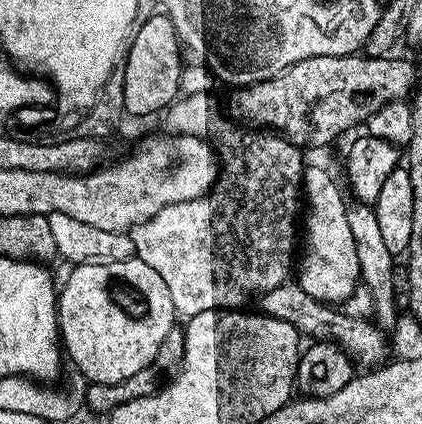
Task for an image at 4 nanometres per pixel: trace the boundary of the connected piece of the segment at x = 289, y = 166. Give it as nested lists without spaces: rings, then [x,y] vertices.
[[[201,91],[195,92],[194,95],[184,95],[182,94],[174,99],[164,112],[164,130],[174,135],[198,135],[200,139],[208,140],[215,148],[219,160],[217,182],[203,197],[192,199],[191,201],[183,201],[179,205],[167,205],[167,209],[159,209],[159,213],[155,213],[155,217],[143,221],[138,227],[134,227],[131,234],[136,258],[143,260],[147,265],[151,265],[151,269],[155,269],[155,273],[159,273],[159,277],[163,277],[163,282],[167,285],[167,293],[171,293],[174,312],[178,316],[188,317],[201,315],[204,311],[240,308],[242,305],[245,305],[243,303],[252,297],[253,291],[257,291],[256,293],[270,291],[279,285],[283,285],[290,278],[289,266],[293,263],[293,238],[296,235],[298,238],[299,235],[298,224],[297,227],[293,224],[293,218],[296,215],[298,218],[299,204],[303,199],[303,162],[301,163],[303,151],[302,148],[296,147],[290,139],[285,139],[281,135],[270,133],[265,129],[250,129],[248,126],[238,125],[232,118],[226,117],[223,111],[223,116],[221,116],[221,111],[213,104],[212,97],[204,95]]]

